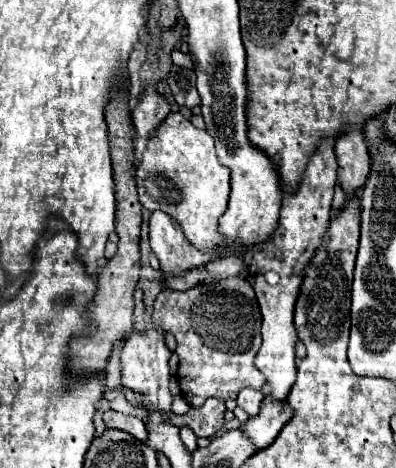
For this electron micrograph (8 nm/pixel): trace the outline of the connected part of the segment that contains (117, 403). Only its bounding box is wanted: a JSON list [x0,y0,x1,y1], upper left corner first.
[104,388,146,420]

